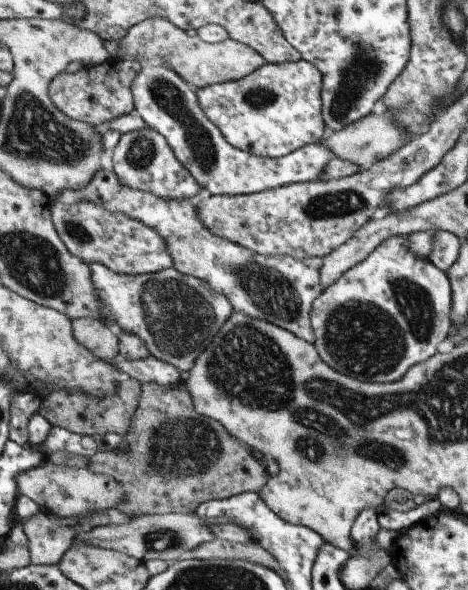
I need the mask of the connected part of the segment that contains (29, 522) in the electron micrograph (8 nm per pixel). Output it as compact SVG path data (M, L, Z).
M39 508L37 516L17 519L28 534L34 565L58 565L77 540L79 517L53 516L47 508Z

